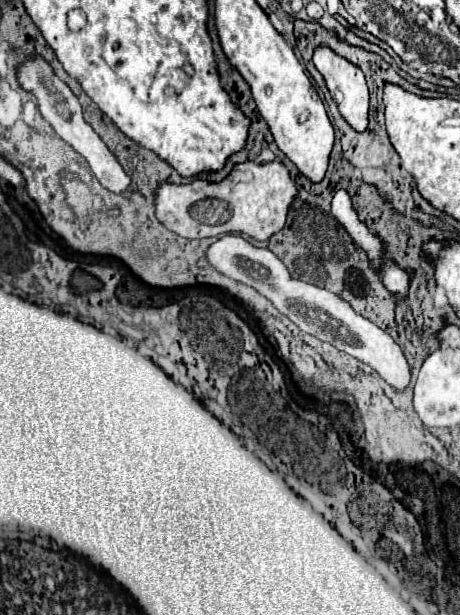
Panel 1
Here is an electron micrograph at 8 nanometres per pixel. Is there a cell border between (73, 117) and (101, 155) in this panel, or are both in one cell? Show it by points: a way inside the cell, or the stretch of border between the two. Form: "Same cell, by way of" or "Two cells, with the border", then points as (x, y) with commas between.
Same cell, by way of (82, 137)

